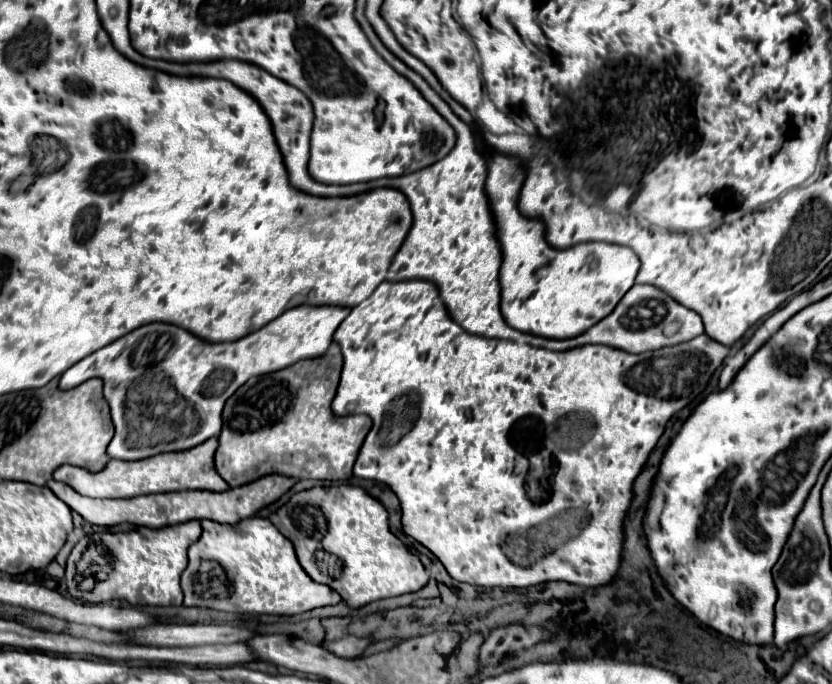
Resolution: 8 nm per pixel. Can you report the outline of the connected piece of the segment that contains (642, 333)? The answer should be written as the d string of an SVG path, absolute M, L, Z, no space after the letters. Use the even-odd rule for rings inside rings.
M634 284L626 292L626 296L618 302L618 306L612 310L612 314L608 314L604 320L600 320L598 324L594 324L590 330L586 330L584 334L580 334L576 338L550 340L550 344L546 344L546 348L548 350L570 350L570 348L586 346L586 344L604 344L604 346L612 346L612 348L618 348L618 350L624 350L630 354L642 354L642 352L660 350L666 346L676 346L676 344L688 342L700 334L704 334L704 324L702 324L702 318L694 310L684 308L682 304L672 300L666 292L662 292L656 286ZM674 322L680 324L680 330L674 332L672 336L668 336L666 330Z

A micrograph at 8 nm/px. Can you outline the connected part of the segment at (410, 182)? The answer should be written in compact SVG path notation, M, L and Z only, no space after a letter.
M410 72L408 78L426 100L452 124L456 130L456 146L440 162L422 168L414 174L400 178L374 180L374 188L396 188L412 204L414 216L414 278L428 280L438 286L438 294L456 324L470 334L486 338L506 338L522 344L530 344L532 336L510 328L500 314L500 282L498 270L502 264L502 252L496 238L496 224L486 196L486 160L476 150L472 128L462 122L450 106L428 86L428 82Z

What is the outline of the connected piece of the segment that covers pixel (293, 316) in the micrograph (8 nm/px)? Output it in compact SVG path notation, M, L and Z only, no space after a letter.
M296 306L286 310L282 316L274 318L260 330L236 340L236 342L222 342L210 344L202 342L200 338L192 336L190 332L172 326L172 324L146 324L128 332L126 336L114 340L112 344L92 352L90 356L82 358L74 366L70 366L60 376L60 388L74 388L90 378L100 378L104 382L104 398L110 406L112 422L114 422L114 438L106 448L110 458L118 460L142 460L162 452L176 452L188 450L202 444L208 438L218 436L222 430L222 408L224 402L252 376L270 374L282 370L302 358L322 356L332 342L334 330L340 322L348 316L348 308L340 306Z

